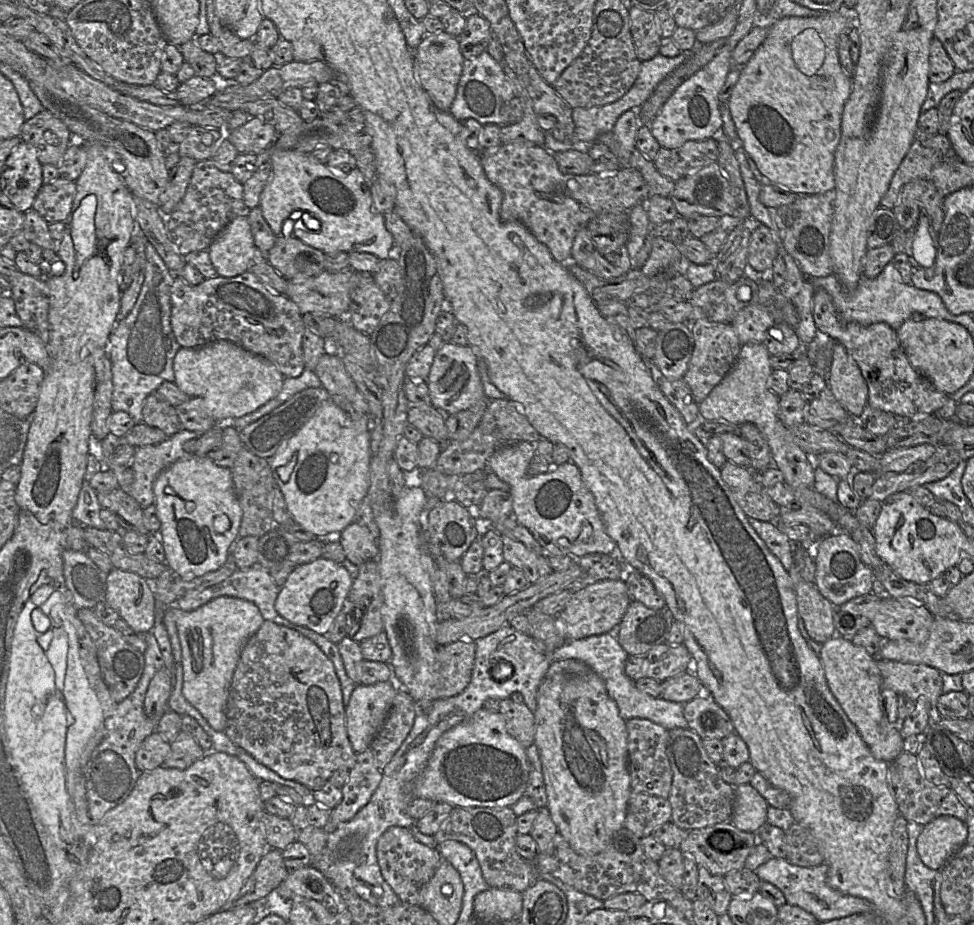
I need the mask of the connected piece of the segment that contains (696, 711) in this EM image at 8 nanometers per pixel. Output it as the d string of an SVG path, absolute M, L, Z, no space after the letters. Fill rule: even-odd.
M711 694L697 696L684 704L684 717L688 728L696 732L701 739L720 739L734 733L729 715L715 701Z

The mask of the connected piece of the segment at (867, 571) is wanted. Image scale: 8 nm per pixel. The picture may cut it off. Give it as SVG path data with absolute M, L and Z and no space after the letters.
M835 531L821 537L813 548L815 562L815 585L821 595L832 605L841 605L846 601L872 592L873 570L860 559L858 545L849 534Z

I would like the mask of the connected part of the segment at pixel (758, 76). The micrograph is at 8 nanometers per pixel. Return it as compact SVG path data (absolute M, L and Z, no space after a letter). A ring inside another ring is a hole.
M842 5L838 11L821 12L821 13L818 13L817 15L808 16L808 17L797 17L797 16L784 17L784 18L781 18L781 19L775 21L774 23L772 23L768 27L767 36L766 36L765 40L763 41L763 43L757 48L757 50L754 52L753 56L749 59L749 61L743 67L741 67L739 79L736 82L736 84L734 85L732 92L730 94L729 100L728 100L729 110L730 110L730 114L731 114L732 120L733 120L735 128L736 128L738 141L739 141L740 146L743 147L746 155L754 161L759 172L762 173L771 183L781 186L782 188L787 189L787 190L789 190L793 193L796 193L798 195L831 194L835 187L834 171L833 171L834 152L835 152L835 149L836 149L836 147L840 141L840 138L841 138L841 120L842 120L842 113L843 113L844 105L845 105L846 101L848 100L851 90L852 90L852 79L849 78L844 73L844 71L840 65L839 58L838 58L839 35L844 32L848 33L848 30L853 25L853 18L851 17L851 15L848 15L846 9L851 9L851 8L846 8ZM828 130L833 130L833 132L834 132L833 140L828 139L828 137L827 137Z

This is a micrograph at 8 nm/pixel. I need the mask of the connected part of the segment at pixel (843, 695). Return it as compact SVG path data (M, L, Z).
M844 637L830 638L824 642L819 657L831 693L856 727L872 755L876 759L892 762L903 752L904 739L899 726L888 722L880 709L881 675L876 664L877 658Z

